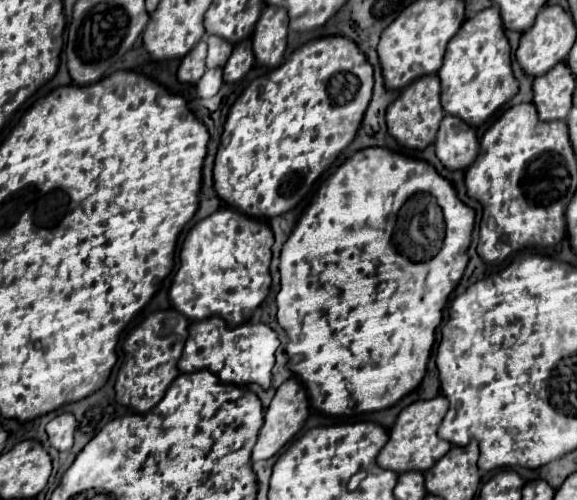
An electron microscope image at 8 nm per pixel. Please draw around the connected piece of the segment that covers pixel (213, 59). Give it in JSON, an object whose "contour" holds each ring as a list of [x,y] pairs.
{"contour":[[[209,36],[207,44],[209,44],[207,68],[223,68],[225,62],[229,60],[229,54],[233,52],[233,44],[217,36]]]}

